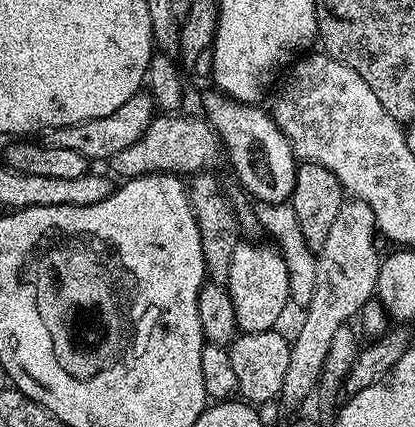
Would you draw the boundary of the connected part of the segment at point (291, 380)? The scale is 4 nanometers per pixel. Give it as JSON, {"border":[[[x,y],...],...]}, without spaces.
{"border":[[[349,198],[342,209],[338,209],[338,217],[334,217],[330,225],[330,234],[315,256],[314,289],[306,306],[308,316],[296,339],[294,335],[290,349],[290,366],[278,396],[282,406],[296,407],[311,397],[312,390],[317,390],[335,334],[346,327],[347,319],[355,320],[363,307],[374,299],[382,262],[381,252],[376,252],[376,239],[378,228],[374,209],[360,199]]]}

